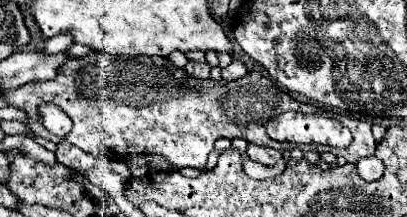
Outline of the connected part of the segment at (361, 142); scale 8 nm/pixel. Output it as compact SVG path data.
M344 116L342 123L352 131L352 145L347 148L332 148L325 145L318 144L296 144L295 148L302 152L331 152L336 156L342 156L348 163L356 163L360 157L366 157L366 155L374 155L374 149L376 149L376 139L372 135L372 125L368 121L360 121L360 119L352 116Z

